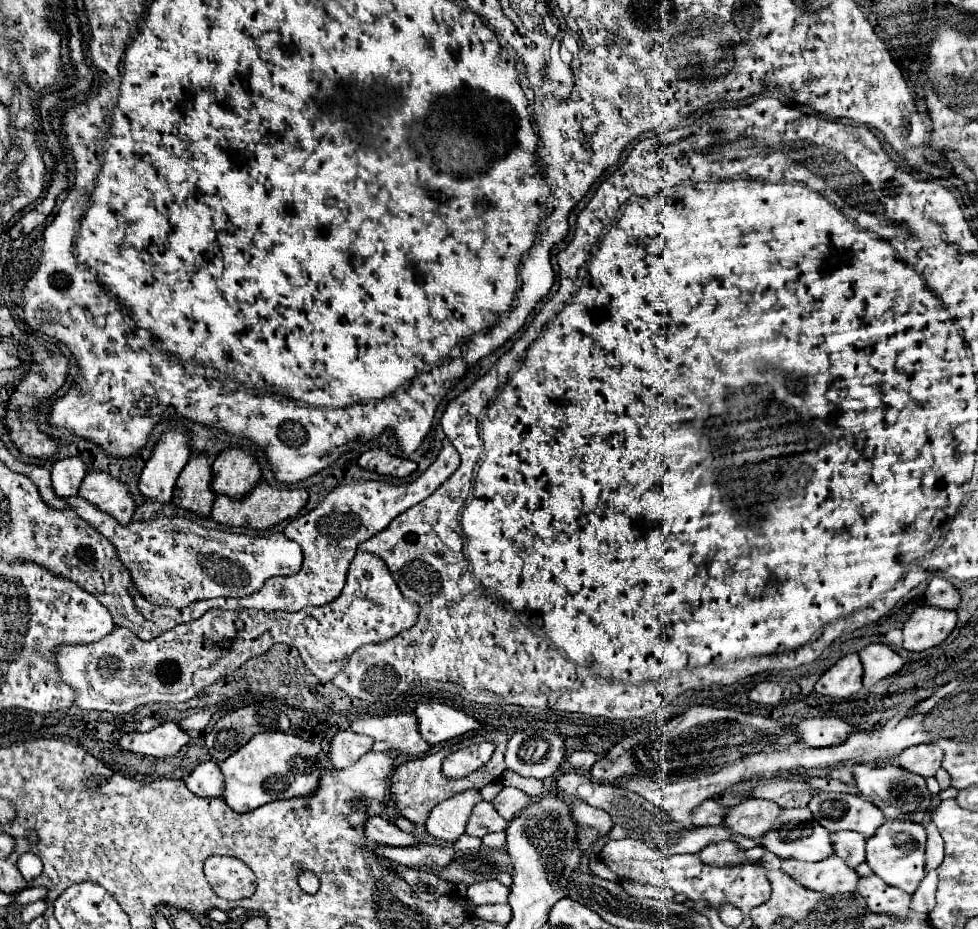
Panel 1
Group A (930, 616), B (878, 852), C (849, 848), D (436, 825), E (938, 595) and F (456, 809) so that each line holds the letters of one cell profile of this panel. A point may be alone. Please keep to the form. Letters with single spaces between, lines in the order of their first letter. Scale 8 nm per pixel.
A
B
C
D F
E

